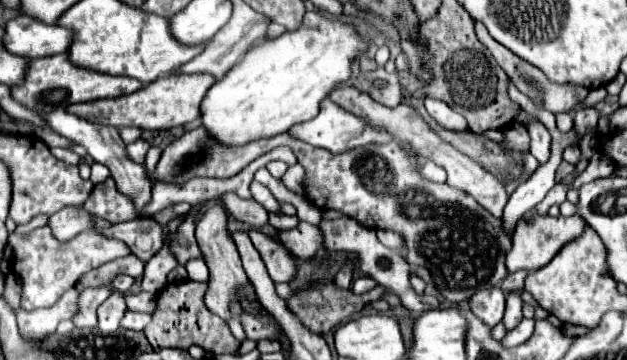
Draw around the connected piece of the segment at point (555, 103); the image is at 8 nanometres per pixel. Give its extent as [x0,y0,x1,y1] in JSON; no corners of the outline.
[476,21,588,113]

